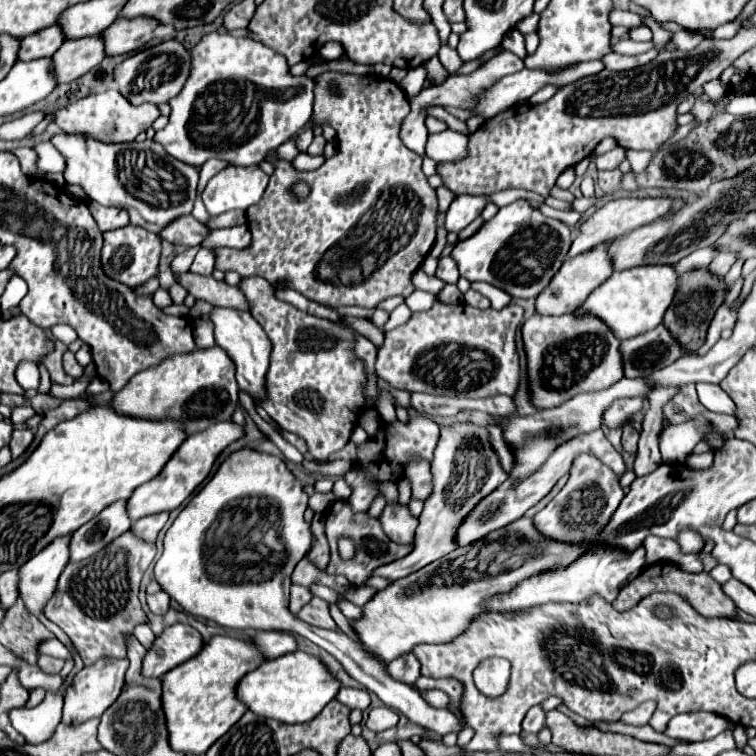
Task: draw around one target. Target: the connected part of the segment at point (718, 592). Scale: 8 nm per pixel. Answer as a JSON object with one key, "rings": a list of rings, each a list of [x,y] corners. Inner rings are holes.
{"rings":[[[661,562],[661,564],[649,566],[637,580],[633,580],[631,584],[627,584],[619,592],[619,596],[613,602],[613,606],[617,610],[631,610],[641,598],[649,596],[651,592],[677,592],[677,594],[685,596],[693,604],[693,608],[697,612],[701,612],[703,616],[707,616],[707,618],[733,618],[737,614],[737,606],[733,604],[733,600],[723,592],[721,584],[715,582],[707,572],[689,574],[689,572],[683,572],[679,566],[669,564],[669,562]]]}

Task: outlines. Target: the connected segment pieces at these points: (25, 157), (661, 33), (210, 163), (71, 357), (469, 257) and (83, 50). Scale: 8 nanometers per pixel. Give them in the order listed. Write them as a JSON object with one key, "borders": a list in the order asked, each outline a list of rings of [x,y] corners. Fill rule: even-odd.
{"borders":[[[[15,148],[11,150],[11,154],[15,154],[21,162],[21,168],[27,176],[35,176],[35,152],[31,148]]],[[[641,16],[641,20],[643,20],[643,24],[645,26],[649,26],[651,30],[653,30],[653,38],[655,38],[655,42],[659,42],[659,52],[665,52],[665,46],[667,46],[667,42],[673,38],[673,32],[671,30],[667,30],[667,28],[663,28],[657,20],[653,20],[651,16]]],[[[217,158],[207,160],[201,168],[201,174],[199,174],[199,192],[203,192],[209,178],[213,178],[217,172],[221,172],[221,168],[227,168],[227,166],[231,166],[231,164],[225,164],[225,160],[217,160]]],[[[69,350],[63,354],[63,370],[65,370],[67,376],[71,376],[71,378],[75,378],[75,380],[83,376],[83,368],[77,364],[75,354],[69,352]]],[[[515,200],[499,208],[495,218],[485,222],[477,234],[461,240],[451,250],[451,258],[469,282],[489,282],[515,298],[535,298],[561,268],[569,246],[571,232],[563,222],[543,216],[525,200]]],[[[103,36],[67,40],[55,52],[55,74],[59,84],[73,82],[79,76],[87,74],[91,68],[101,64],[105,56],[107,54],[105,54]]]]}

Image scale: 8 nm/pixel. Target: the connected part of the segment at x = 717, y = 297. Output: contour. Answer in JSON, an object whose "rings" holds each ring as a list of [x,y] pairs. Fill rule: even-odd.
{"rings":[[[697,268],[697,270],[689,270],[685,274],[679,276],[679,288],[677,294],[673,298],[671,308],[665,312],[665,326],[669,328],[669,332],[689,350],[699,350],[701,344],[705,342],[705,334],[707,328],[711,324],[713,314],[717,312],[717,308],[725,302],[725,282],[723,278],[711,274],[705,268]]]}

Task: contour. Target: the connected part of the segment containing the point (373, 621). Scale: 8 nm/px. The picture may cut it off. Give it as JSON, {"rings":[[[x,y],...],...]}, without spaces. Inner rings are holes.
{"rings":[[[523,516],[465,548],[457,548],[453,554],[443,556],[419,572],[395,580],[389,588],[379,590],[373,600],[363,606],[365,616],[353,620],[353,628],[361,636],[363,648],[389,664],[397,656],[411,652],[417,644],[441,644],[457,638],[473,620],[477,620],[477,616],[489,612],[485,608],[487,600],[511,592],[521,580],[537,576],[537,572],[573,564],[577,556],[583,556],[593,546],[595,544],[549,540],[533,528],[533,518]]]}

